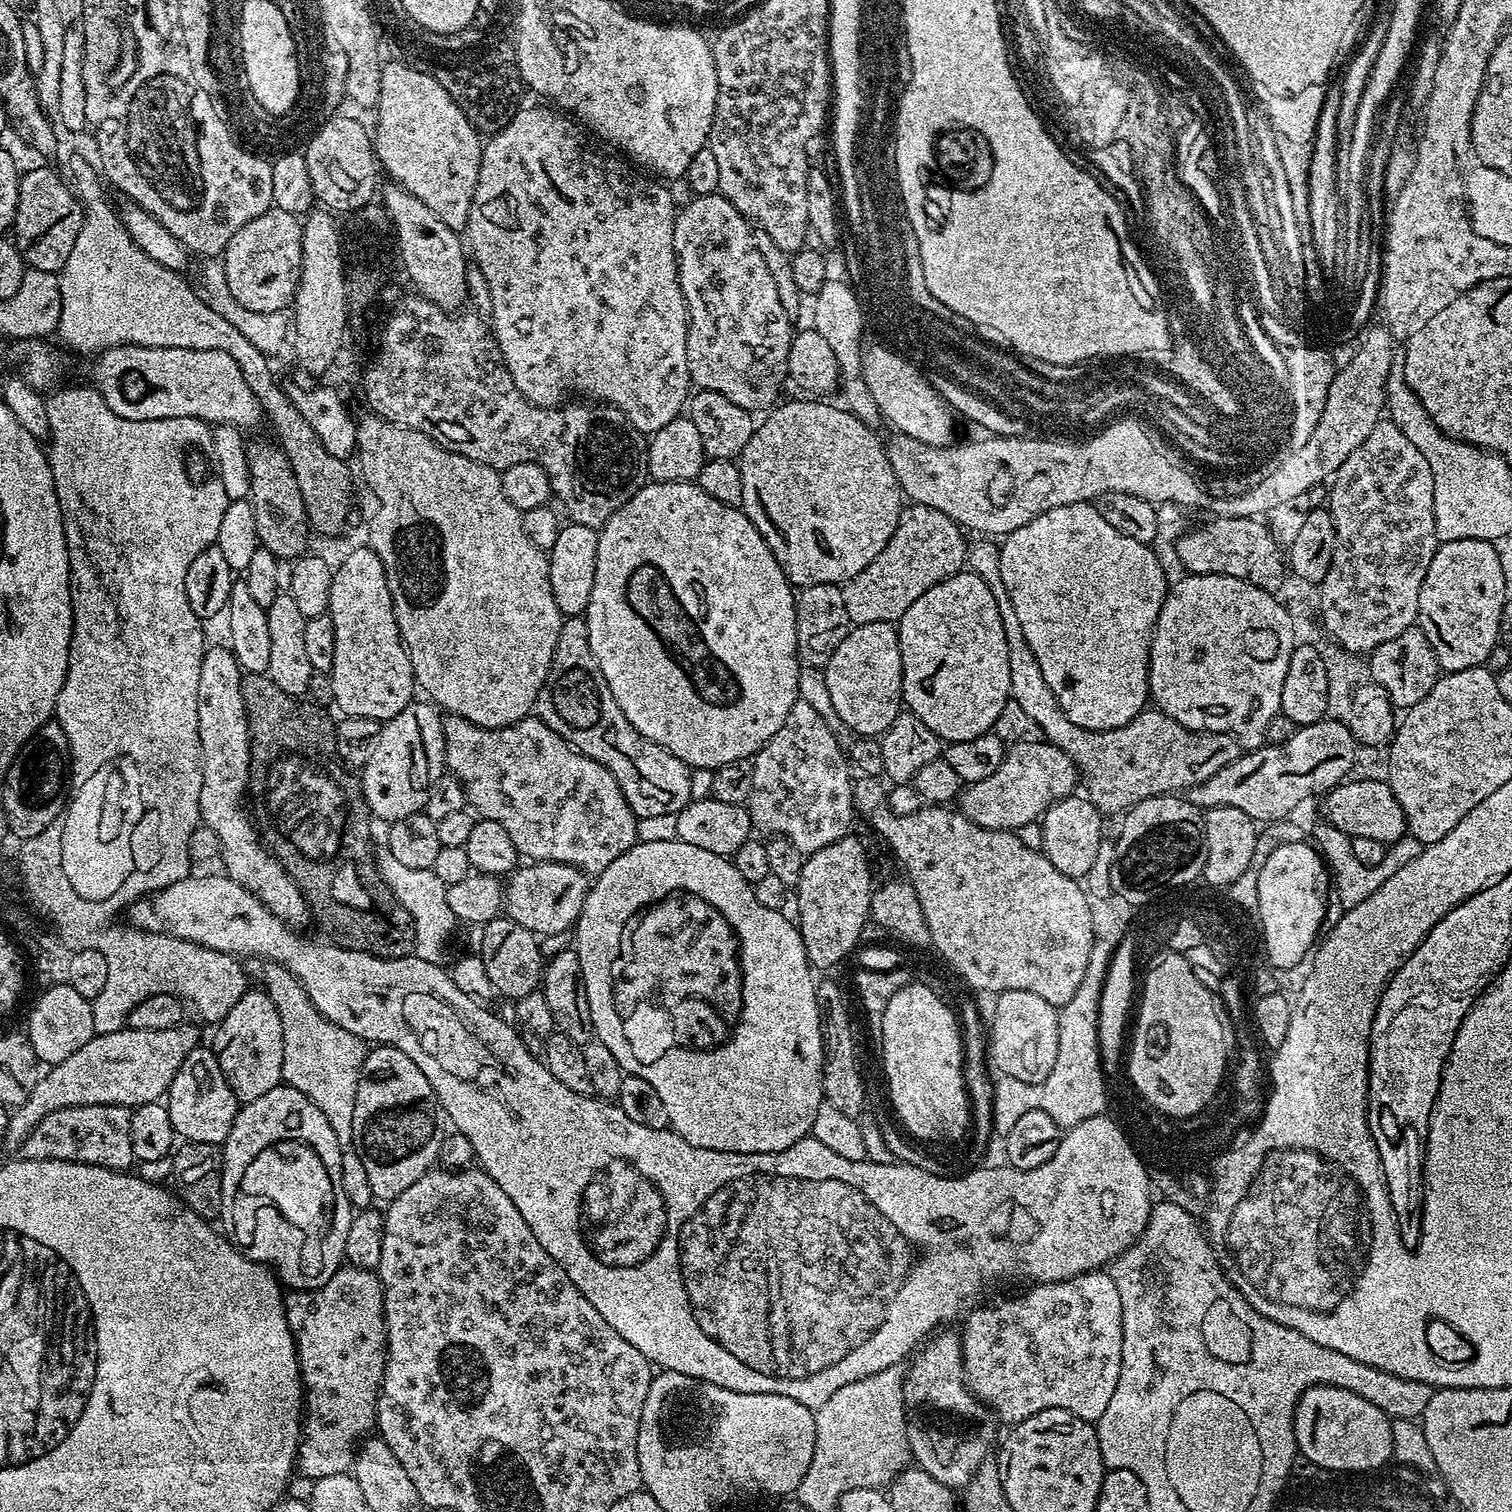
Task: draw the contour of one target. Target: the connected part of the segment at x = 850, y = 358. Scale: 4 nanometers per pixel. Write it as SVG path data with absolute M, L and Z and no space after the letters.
M830 278L824 283L822 290L816 293L814 303L816 303L816 309L812 312L811 327L818 334L822 334L822 338L826 338L826 342L834 354L838 384L842 392L844 388L845 401L843 400L843 403L848 411L855 414L863 424L876 426L876 423L881 423L882 415L870 394L870 386L866 384L864 377L864 353L866 351L864 316L866 316L866 310L862 306L857 306L851 283L844 281L843 284L836 278Z

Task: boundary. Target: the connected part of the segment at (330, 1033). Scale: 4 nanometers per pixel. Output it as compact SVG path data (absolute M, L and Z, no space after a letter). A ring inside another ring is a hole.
M260 956L243 957L242 963L249 981L261 980L264 983L261 984L263 991L274 1002L278 1018L282 1018L283 1083L310 1098L310 1102L314 1102L314 1106L326 1114L326 1122L330 1122L334 1138L338 1138L342 1146L351 1145L354 1134L354 1098L358 1094L358 1078L366 1055L365 1041L350 1034L350 1030L342 1030L342 1026L323 1016L314 1002L310 1002L299 978L290 974L286 966L273 960L264 960Z

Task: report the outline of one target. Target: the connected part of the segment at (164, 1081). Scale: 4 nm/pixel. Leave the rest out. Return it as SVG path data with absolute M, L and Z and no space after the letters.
M185 1022L170 1030L138 1030L125 1026L114 1034L93 1036L90 1042L86 1042L86 1046L82 1046L82 1050L70 1054L66 1062L51 1065L41 1075L34 1090L30 1090L30 1098L26 1098L26 1102L19 1104L9 1115L6 1138L2 1141L3 1147L19 1149L34 1130L34 1126L38 1126L38 1122L42 1122L46 1114L54 1114L54 1110L99 1104L120 1104L123 1108L135 1109L142 1104L157 1103L167 1093L174 1074L178 1074L178 1066L186 1062L186 1054L190 1054L190 1050L194 1050L200 1043L200 1032L191 1022Z

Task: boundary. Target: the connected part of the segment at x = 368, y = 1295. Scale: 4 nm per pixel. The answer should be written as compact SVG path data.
M342 1266L326 1282L326 1286L311 1290L292 1290L284 1296L284 1313L296 1340L296 1356L300 1359L300 1378L304 1385L304 1402L302 1405L302 1435L300 1447L296 1450L295 1471L300 1472L308 1479L315 1482L322 1478L330 1478L330 1474L348 1472L355 1465L358 1455L358 1445L369 1435L368 1431L376 1428L376 1404L380 1398L380 1385L384 1378L384 1358L388 1350L388 1335L384 1332L384 1289L380 1286L380 1277L375 1271L367 1272L361 1268Z

